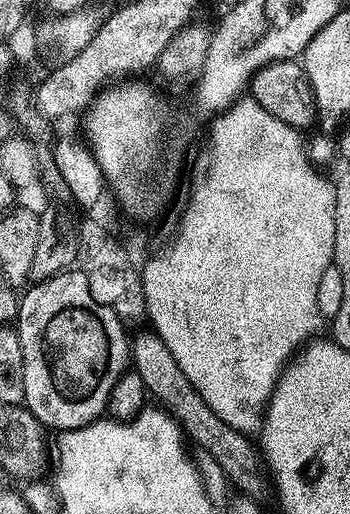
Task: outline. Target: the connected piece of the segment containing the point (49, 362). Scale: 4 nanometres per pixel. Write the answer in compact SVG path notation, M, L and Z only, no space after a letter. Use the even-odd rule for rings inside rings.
M68 270L48 280L32 283L22 293L17 331L25 370L23 404L44 429L68 432L83 428L107 412L109 394L129 364L129 336L123 333L123 328L124 321L116 312L93 298L87 276L81 270Z

